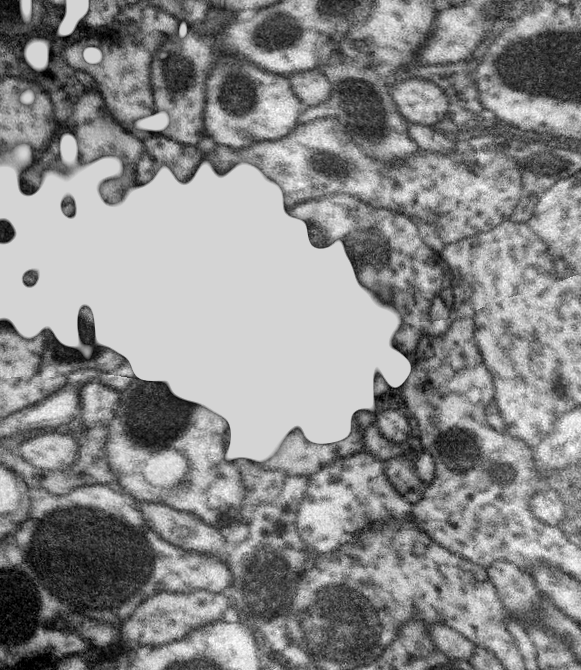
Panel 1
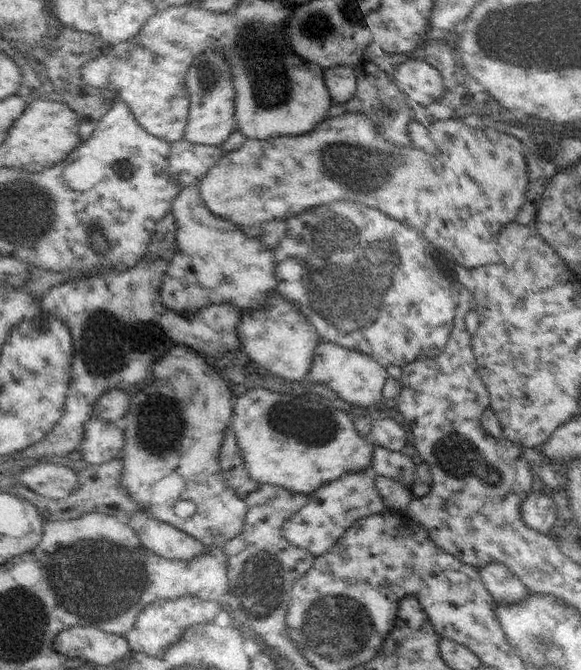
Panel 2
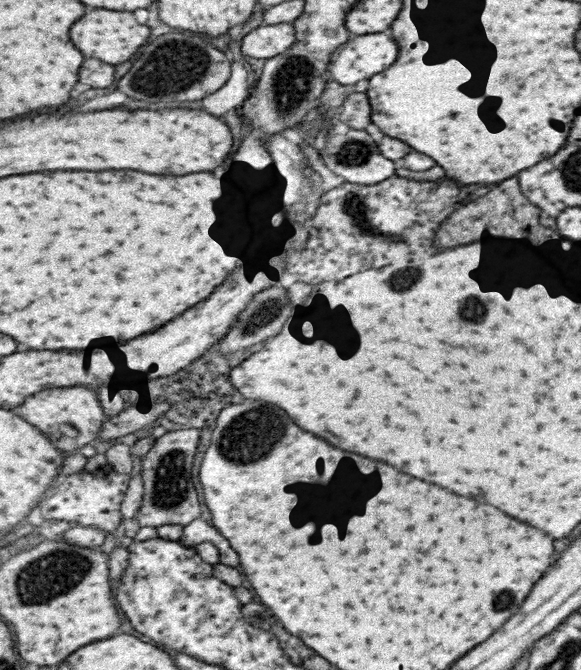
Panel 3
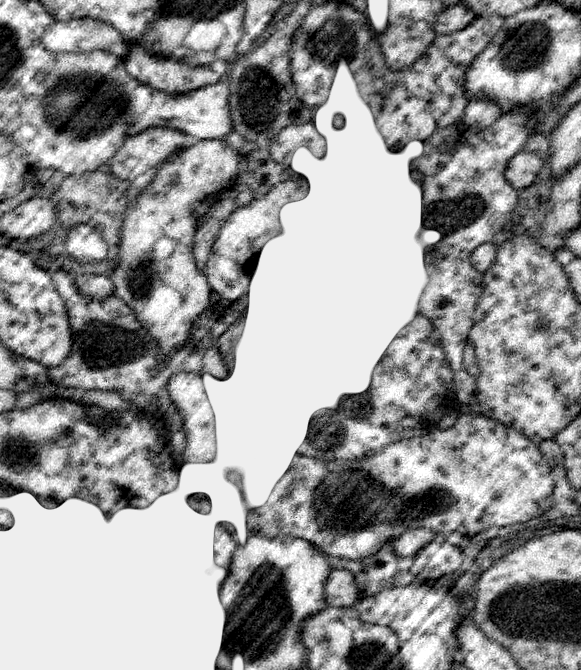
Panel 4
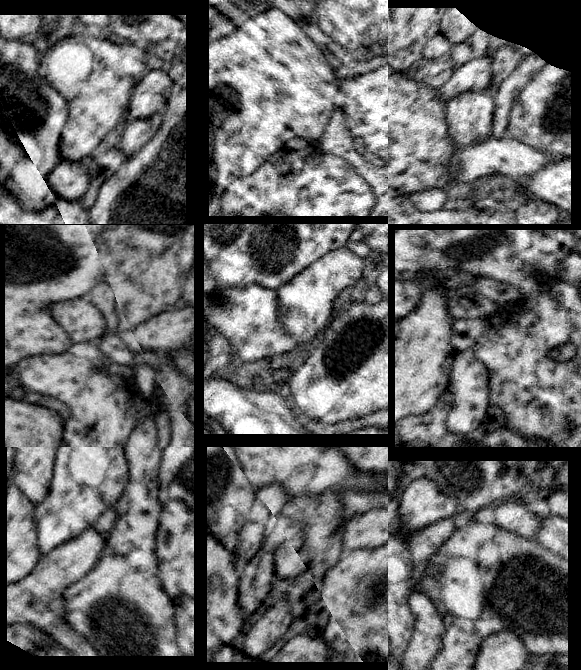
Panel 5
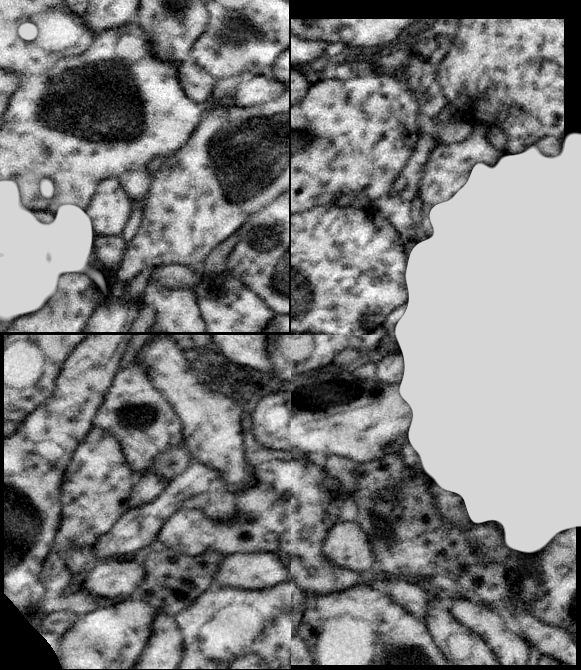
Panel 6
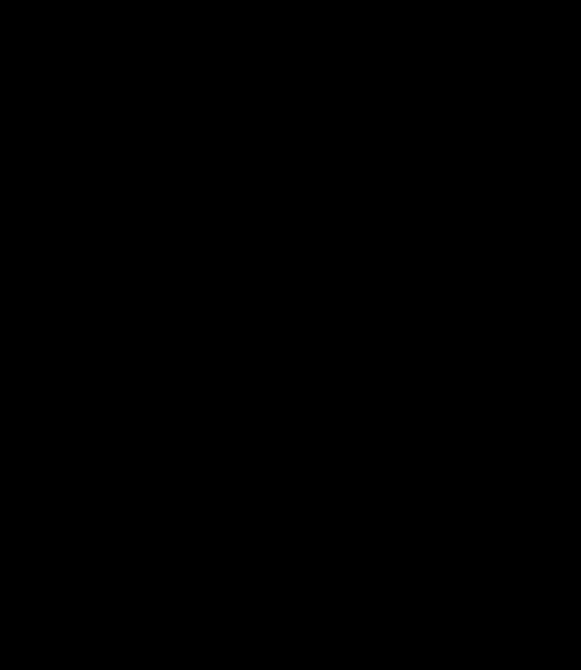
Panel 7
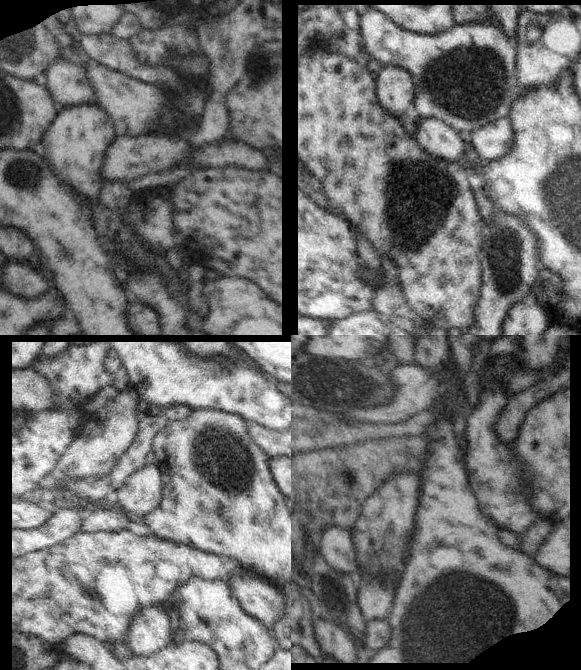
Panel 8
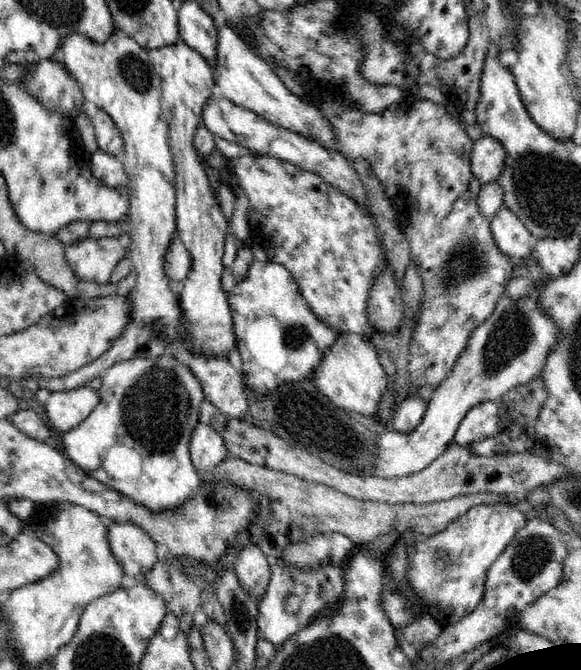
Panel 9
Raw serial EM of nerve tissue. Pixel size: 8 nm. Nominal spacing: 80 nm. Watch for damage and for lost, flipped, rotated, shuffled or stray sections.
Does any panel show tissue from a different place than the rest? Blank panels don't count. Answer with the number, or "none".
3

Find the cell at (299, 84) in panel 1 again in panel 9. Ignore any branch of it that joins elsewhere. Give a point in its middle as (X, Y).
(557, 254)

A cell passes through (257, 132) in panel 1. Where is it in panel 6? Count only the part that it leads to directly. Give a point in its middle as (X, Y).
(116, 107)

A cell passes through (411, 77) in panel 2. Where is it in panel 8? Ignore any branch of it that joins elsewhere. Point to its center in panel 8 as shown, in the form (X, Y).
(393, 88)

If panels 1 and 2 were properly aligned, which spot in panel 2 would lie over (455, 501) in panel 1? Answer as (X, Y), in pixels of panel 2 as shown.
(449, 508)

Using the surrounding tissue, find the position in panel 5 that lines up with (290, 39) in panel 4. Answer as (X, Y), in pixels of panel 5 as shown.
(527, 479)

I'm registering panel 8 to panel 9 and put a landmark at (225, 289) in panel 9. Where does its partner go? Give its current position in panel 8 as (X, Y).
(197, 318)

